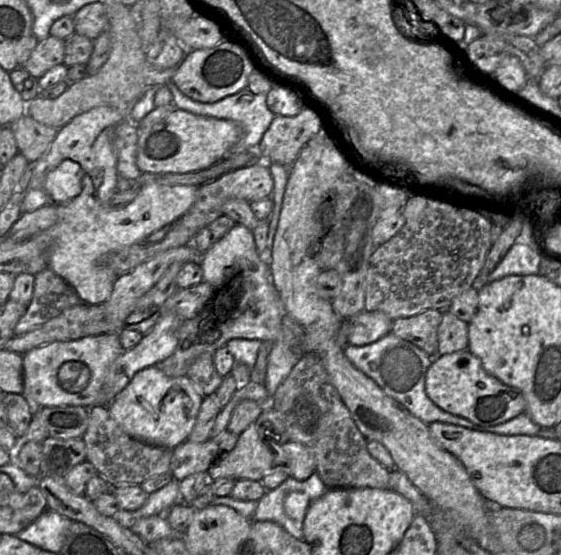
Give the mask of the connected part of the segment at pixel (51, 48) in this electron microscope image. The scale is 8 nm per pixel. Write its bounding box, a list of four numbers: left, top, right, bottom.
[21,36,65,77]

